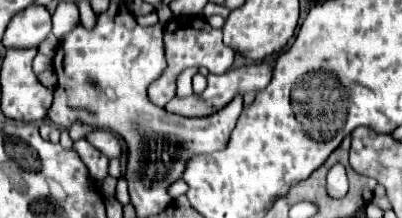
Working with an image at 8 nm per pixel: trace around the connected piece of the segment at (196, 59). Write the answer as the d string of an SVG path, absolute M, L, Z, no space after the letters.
M185 16L179 20L169 20L165 24L165 52L167 52L167 70L159 80L155 80L149 86L149 100L155 106L165 106L175 96L177 76L185 68L205 66L213 74L223 74L233 66L233 60L235 60L235 50L231 50L229 46L223 44L221 30L211 28L207 20L189 20Z

